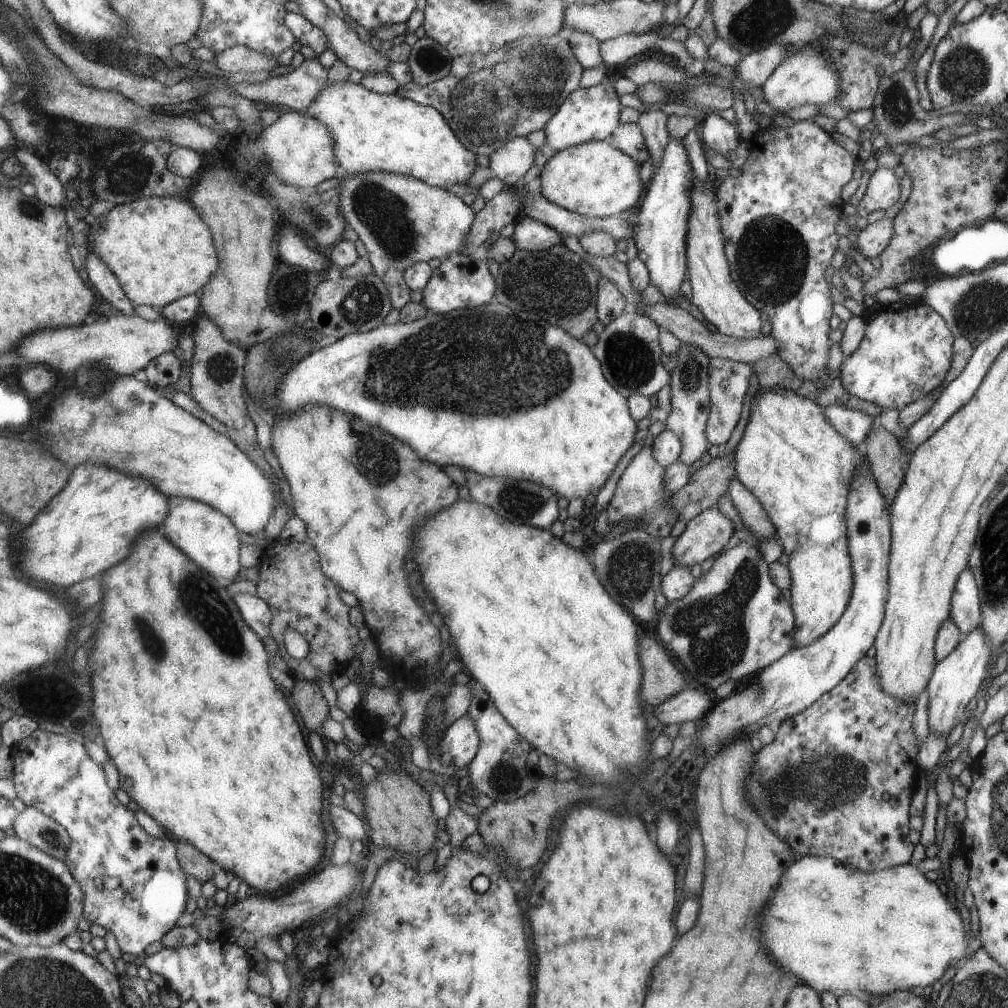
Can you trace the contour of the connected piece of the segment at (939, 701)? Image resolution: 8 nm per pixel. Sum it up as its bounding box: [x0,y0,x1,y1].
[927,623,992,738]

